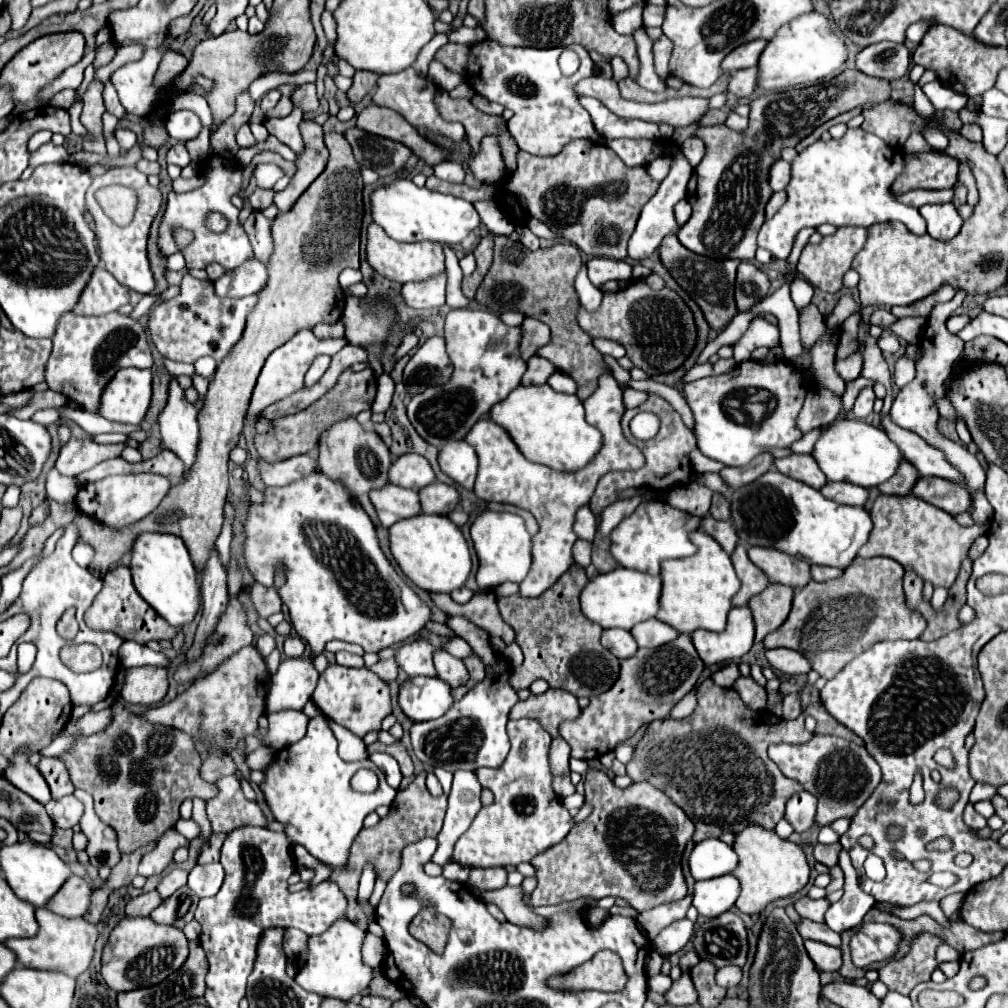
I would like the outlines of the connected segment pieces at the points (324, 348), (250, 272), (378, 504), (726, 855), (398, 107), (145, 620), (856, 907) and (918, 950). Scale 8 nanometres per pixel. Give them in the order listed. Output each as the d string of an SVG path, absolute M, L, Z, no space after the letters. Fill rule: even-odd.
M304 330L304 332L298 332L294 338L290 338L286 344L282 344L280 348L276 348L260 376L258 376L258 382L256 382L256 388L254 388L254 394L252 394L252 400L250 400L250 410L248 410L248 416L246 420L254 418L256 414L260 414L264 408L268 408L270 404L294 394L296 390L300 390L304 386L304 374L308 372L308 368L312 366L314 358L320 356L320 354L328 354L328 356L334 356L338 350L342 350L346 346L346 338L316 338L312 330Z
M252 258L252 264L246 264L236 272L226 272L220 280L214 282L214 286L220 298L242 298L264 290L266 280L268 280L266 266Z
M388 484L380 490L372 490L370 500L378 512L380 522L386 528L390 528L398 520L414 518L422 512L418 492L412 492L406 488L396 488L392 484Z
M706 838L694 846L688 864L694 880L708 880L732 874L738 866L738 856L734 848L722 840Z
M406 68L402 72L396 72L396 74L384 74L378 78L378 86L376 86L376 92L372 96L372 102L376 106L384 106L384 108L390 108L394 112L398 112L400 116L404 116L416 130L430 130L430 132L436 132L448 140L452 140L454 144L460 144L464 138L466 138L466 132L464 132L464 126L458 124L458 122L450 122L450 120L444 120L434 104L434 98L436 98L436 92L438 92L438 86L434 82L430 82L428 78L424 78L422 74L418 74L414 68Z
M114 566L106 572L104 580L104 588L100 590L100 594L96 596L92 608L88 608L86 612L86 620L90 628L100 628L100 630L110 630L116 632L118 636L122 636L124 640L134 640L134 642L150 642L150 640L170 640L174 636L174 628L162 620L162 616L156 616L156 612L152 612L152 608L148 608L148 604L144 604L144 600L140 600L134 584L132 584L132 574L130 568L126 566Z
M844 850L840 852L838 866L844 870L844 876L846 876L844 896L828 908L824 922L836 932L844 932L844 930L860 926L862 918L868 914L868 910L874 908L876 900L860 888L858 874L856 874L854 866L850 864L850 856Z
M920 932L912 944L910 952L898 960L890 960L886 966L878 970L880 982L888 986L888 990L900 992L900 994L910 994L910 990L920 984L930 980L930 974L938 968L936 962L936 948L944 942L944 938L930 934L930 932Z

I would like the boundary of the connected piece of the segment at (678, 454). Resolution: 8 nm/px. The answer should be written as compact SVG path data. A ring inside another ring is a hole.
M650 394L648 402L644 402L642 406L638 408L632 408L632 410L626 410L624 416L622 416L622 430L624 430L624 436L630 444L634 444L636 448L640 448L640 452L644 454L646 458L646 464L638 470L626 470L626 472L610 472L606 474L604 478L600 478L598 486L596 486L596 492L590 500L590 510L594 512L594 516L600 516L600 512L614 504L616 500L620 500L620 492L628 490L628 488L640 488L640 486L652 486L652 488L670 488L670 486L676 486L676 484L688 484L694 476L694 468L690 464L690 452L696 448L696 436L690 428L686 428L686 424L682 422L680 414L674 412L674 408L660 396L654 396ZM638 412L652 412L660 418L660 432L648 440L648 442L640 442L636 440L632 434L630 434L630 428L628 428L628 422L638 414Z

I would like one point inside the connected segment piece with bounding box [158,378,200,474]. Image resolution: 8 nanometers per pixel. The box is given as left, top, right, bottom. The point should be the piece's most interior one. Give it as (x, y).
(179, 422)

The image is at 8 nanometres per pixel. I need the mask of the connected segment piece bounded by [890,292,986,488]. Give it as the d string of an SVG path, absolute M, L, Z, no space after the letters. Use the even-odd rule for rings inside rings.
M956 292L954 300L950 300L946 304L938 304L932 310L932 316L928 318L928 328L926 328L924 338L922 338L922 344L924 344L924 350L926 352L924 352L922 360L916 362L916 378L908 386L904 386L898 392L898 396L894 398L894 404L890 408L890 420L894 424L898 424L900 428L906 428L906 430L912 430L912 432L924 436L924 440L928 440L934 448L940 448L942 452L946 452L948 458L952 460L952 464L956 464L960 468L960 472L964 472L964 476L968 476L968 480L972 480L972 484L980 484L980 488L984 488L986 472L980 466L980 462L976 460L976 456L970 454L966 446L954 444L952 440L940 436L938 430L936 430L936 422L938 422L936 400L942 398L942 396L946 396L944 382L950 376L952 364L958 360L958 356L960 356L962 348L964 348L964 342L946 330L946 320L954 314L956 308L962 306L962 302L964 302L964 292Z

